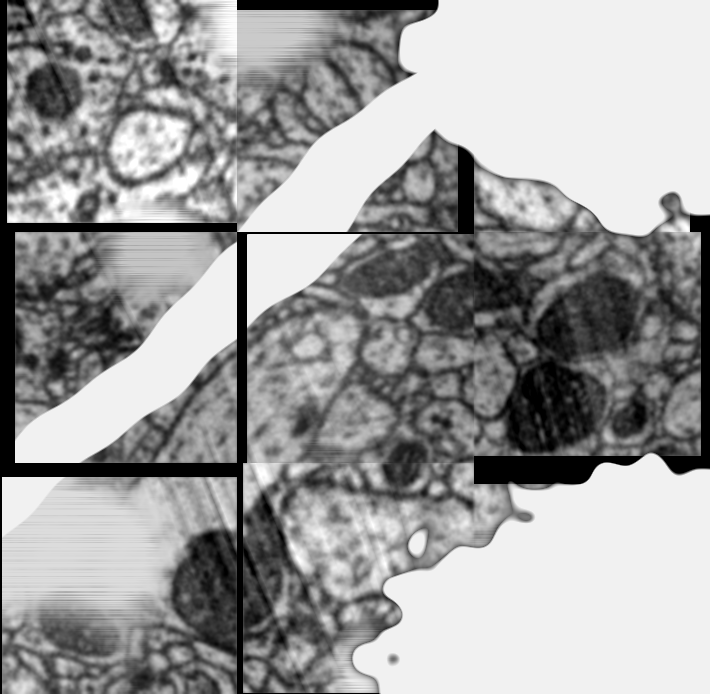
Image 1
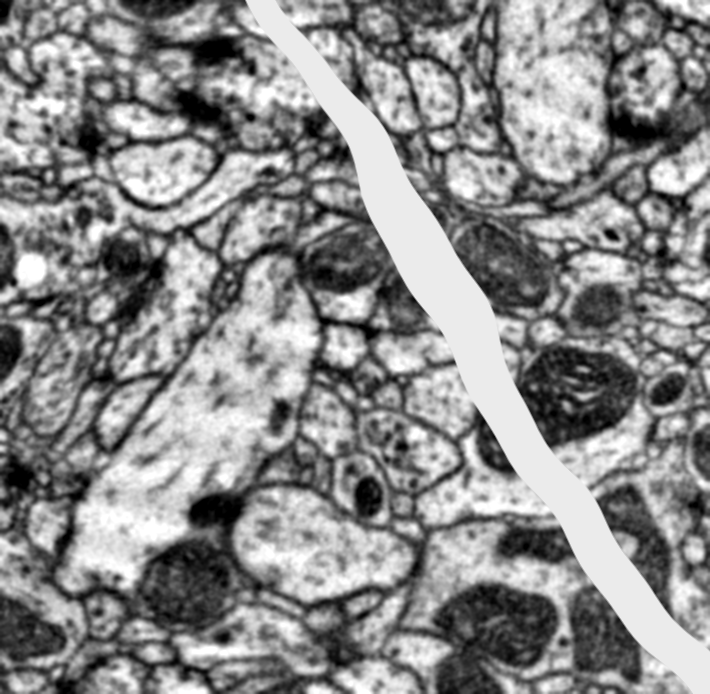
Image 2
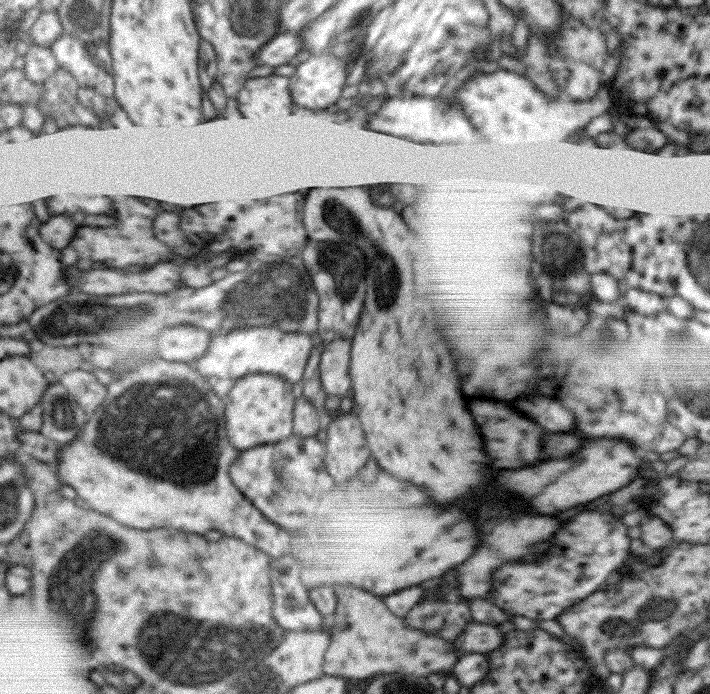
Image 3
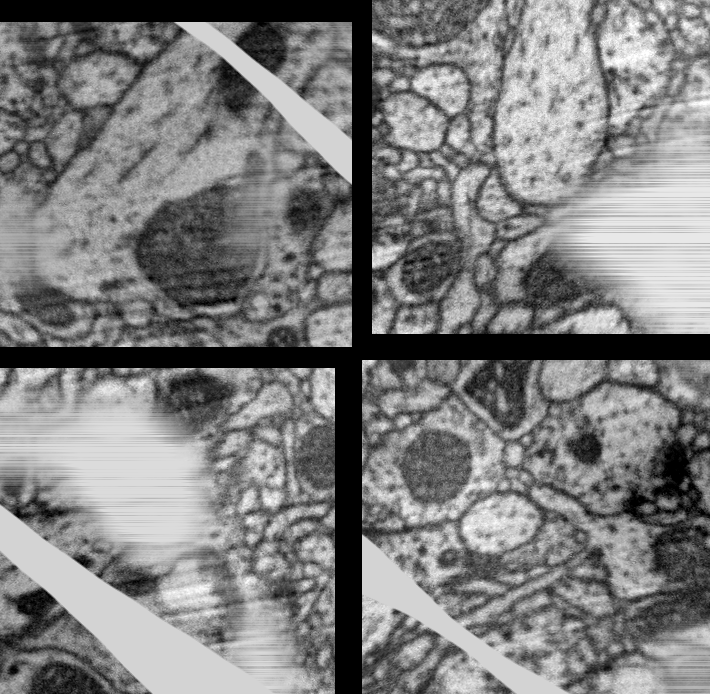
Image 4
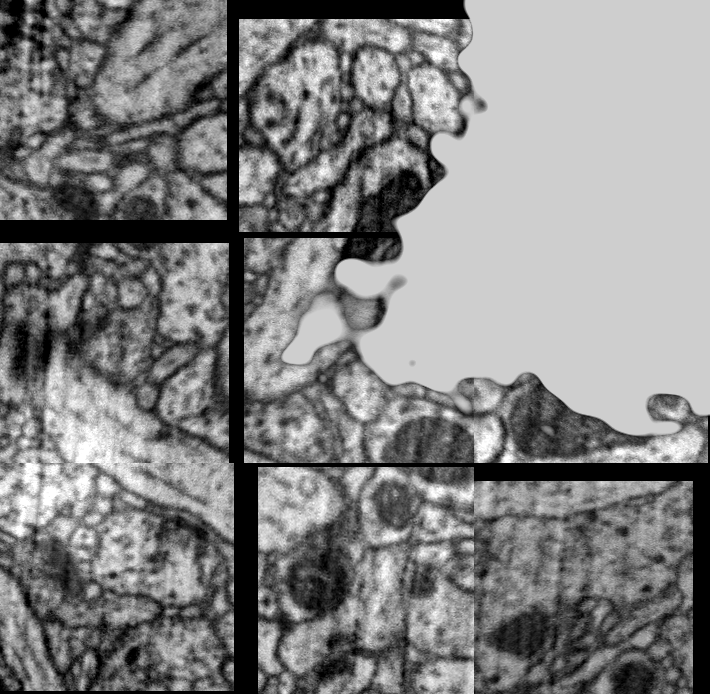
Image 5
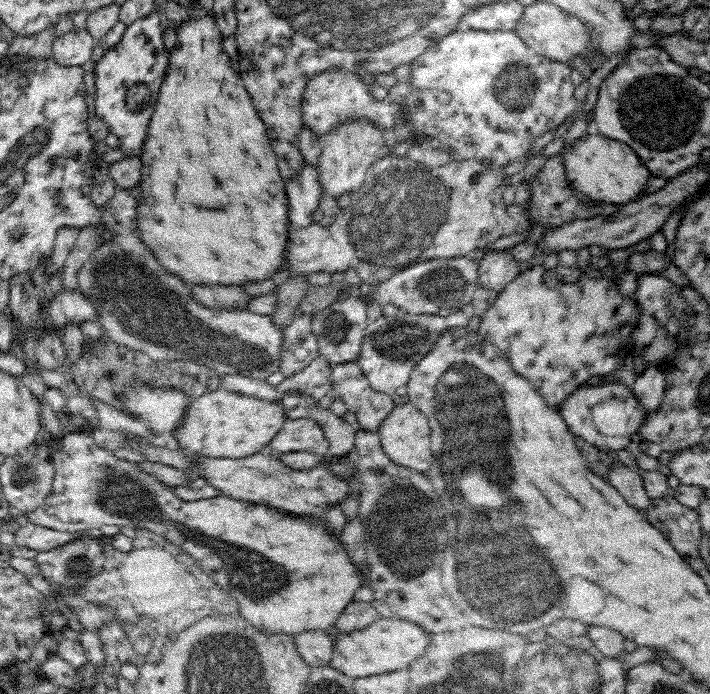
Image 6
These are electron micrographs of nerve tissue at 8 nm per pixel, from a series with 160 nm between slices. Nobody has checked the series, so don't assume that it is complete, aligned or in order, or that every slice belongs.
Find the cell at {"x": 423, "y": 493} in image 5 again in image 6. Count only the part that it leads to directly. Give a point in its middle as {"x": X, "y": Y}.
{"x": 298, "y": 435}

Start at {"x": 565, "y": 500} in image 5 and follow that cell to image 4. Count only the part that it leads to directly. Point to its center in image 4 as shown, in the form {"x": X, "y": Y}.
{"x": 196, "y": 397}

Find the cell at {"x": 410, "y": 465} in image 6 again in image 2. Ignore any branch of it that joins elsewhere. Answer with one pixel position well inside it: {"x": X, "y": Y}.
{"x": 326, "y": 420}

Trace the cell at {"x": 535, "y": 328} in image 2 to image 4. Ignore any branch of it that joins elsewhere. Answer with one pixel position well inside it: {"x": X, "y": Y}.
{"x": 518, "y": 318}

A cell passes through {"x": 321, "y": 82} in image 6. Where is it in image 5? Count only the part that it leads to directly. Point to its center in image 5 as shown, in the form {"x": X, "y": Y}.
{"x": 437, "y": 105}

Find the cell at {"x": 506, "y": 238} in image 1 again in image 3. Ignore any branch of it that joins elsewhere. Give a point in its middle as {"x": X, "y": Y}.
{"x": 130, "y": 246}

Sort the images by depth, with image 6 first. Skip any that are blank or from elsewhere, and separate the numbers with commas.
6, 4, 1, 2, 3, 5

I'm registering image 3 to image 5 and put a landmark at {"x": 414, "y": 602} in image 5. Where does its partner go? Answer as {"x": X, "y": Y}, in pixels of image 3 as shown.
{"x": 320, "y": 629}

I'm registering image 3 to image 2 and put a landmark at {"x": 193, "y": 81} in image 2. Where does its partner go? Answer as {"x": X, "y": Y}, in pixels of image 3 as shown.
{"x": 514, "y": 18}

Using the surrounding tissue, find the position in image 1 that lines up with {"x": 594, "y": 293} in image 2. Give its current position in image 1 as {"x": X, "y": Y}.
{"x": 593, "y": 304}

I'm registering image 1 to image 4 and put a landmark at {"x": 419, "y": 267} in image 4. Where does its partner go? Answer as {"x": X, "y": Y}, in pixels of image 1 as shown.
{"x": 431, "y": 312}

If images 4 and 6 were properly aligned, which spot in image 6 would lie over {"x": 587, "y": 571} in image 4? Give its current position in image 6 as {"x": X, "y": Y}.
{"x": 501, "y": 223}

